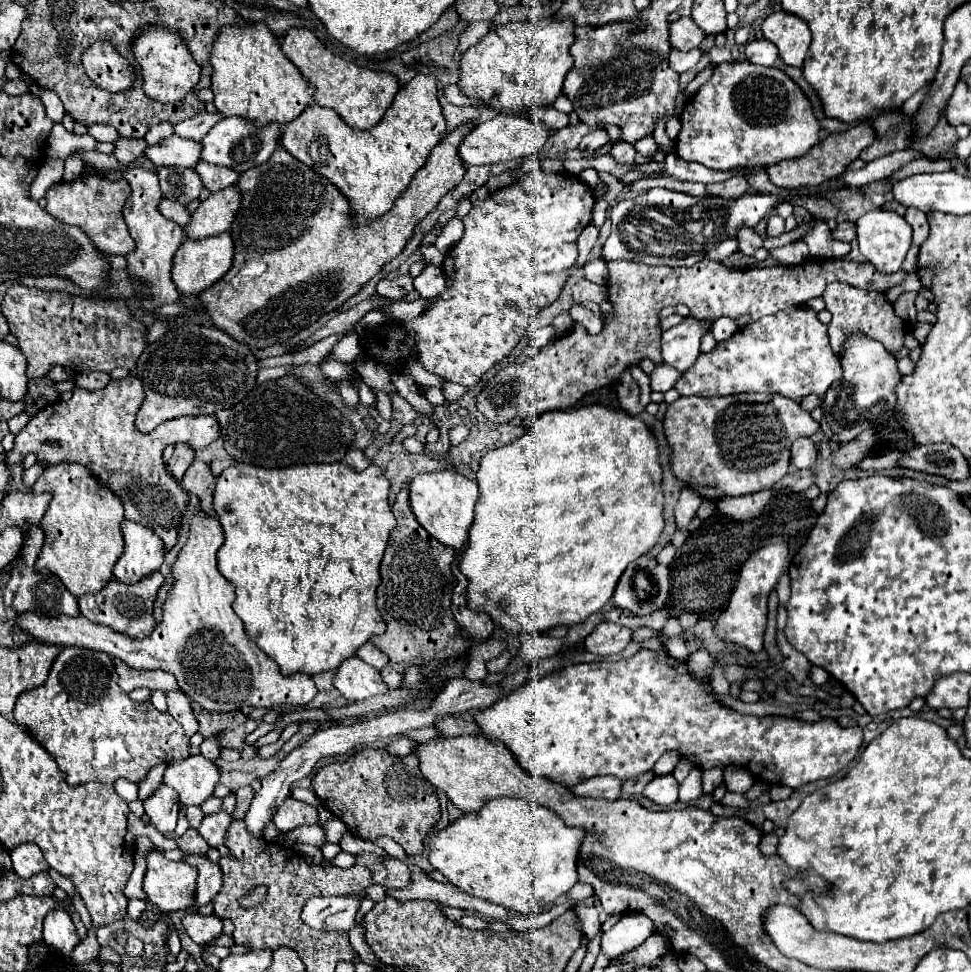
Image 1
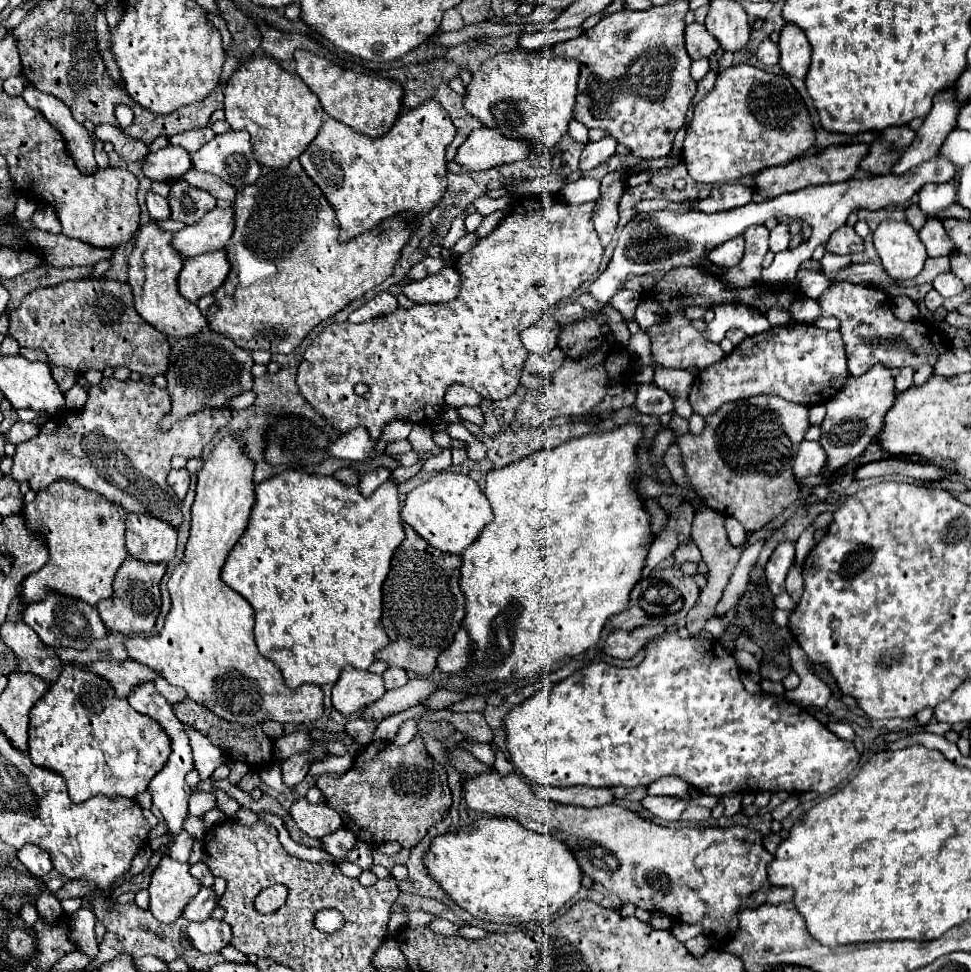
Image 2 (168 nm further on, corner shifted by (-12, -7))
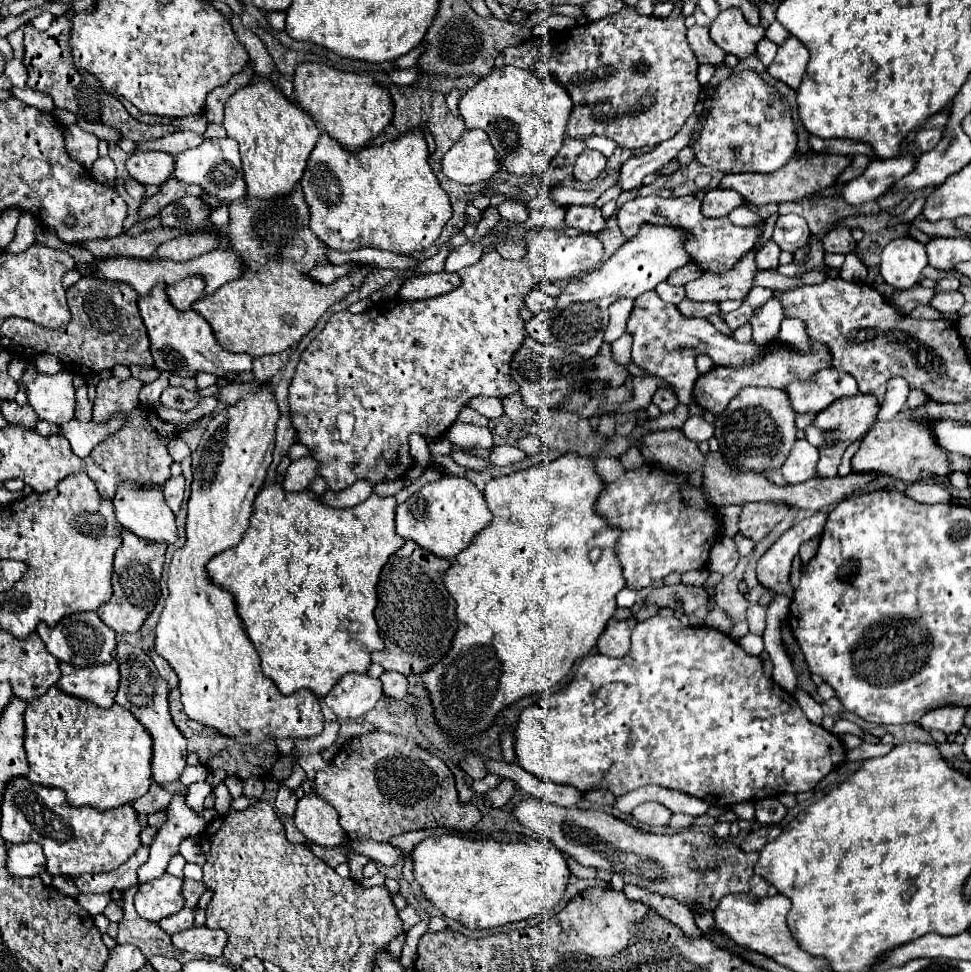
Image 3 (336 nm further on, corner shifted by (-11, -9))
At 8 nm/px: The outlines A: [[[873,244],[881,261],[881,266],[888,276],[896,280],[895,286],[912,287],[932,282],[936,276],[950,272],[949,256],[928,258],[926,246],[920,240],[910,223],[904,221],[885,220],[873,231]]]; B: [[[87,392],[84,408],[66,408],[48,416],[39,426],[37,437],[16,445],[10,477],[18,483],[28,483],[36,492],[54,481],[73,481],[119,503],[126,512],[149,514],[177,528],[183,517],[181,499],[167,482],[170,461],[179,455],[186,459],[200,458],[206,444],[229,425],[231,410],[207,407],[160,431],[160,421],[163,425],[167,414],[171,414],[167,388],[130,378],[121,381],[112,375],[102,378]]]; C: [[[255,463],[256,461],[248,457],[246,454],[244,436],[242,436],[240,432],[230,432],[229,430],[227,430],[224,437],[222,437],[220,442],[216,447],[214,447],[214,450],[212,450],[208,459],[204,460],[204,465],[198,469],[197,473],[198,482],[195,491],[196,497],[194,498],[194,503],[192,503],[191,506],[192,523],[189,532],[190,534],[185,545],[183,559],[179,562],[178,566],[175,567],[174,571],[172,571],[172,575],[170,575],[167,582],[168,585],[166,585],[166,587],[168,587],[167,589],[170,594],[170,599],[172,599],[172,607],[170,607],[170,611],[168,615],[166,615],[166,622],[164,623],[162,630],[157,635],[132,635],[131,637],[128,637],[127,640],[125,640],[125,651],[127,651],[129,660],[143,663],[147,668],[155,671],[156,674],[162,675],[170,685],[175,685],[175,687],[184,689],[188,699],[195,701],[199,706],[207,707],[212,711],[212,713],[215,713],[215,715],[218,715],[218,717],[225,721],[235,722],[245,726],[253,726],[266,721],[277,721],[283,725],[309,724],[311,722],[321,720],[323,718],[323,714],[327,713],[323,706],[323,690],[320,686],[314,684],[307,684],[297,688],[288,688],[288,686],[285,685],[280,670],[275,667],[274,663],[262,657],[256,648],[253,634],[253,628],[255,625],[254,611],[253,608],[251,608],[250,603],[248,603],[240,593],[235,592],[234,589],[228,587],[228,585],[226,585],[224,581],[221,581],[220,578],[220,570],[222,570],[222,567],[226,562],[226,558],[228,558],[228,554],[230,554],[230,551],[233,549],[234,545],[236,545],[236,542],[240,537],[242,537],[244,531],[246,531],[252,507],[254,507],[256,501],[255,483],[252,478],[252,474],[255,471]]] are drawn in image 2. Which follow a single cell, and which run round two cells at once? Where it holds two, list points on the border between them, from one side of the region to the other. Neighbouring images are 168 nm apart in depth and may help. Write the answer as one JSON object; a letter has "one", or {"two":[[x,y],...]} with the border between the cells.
{"A":{"two":[[927,257],[921,270],[915,276],[897,282]]},"B":"one","C":"one"}

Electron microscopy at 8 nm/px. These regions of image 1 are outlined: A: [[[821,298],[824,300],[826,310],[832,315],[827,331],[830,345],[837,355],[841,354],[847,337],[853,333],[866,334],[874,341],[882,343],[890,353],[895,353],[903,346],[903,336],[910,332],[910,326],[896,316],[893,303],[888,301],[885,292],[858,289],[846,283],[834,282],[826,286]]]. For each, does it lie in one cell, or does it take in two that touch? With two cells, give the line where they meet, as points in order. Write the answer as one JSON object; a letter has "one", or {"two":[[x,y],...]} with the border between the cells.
{"A":"one"}

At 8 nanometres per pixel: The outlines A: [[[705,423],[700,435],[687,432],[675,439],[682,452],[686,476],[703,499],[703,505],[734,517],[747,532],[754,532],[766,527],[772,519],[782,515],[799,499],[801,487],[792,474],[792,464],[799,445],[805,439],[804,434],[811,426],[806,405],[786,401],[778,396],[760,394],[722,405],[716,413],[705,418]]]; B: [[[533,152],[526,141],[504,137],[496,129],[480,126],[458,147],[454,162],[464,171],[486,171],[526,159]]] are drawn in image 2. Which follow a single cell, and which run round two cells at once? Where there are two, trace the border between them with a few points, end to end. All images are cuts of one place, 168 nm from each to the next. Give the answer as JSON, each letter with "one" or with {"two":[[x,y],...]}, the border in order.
{"A":"one","B":"one"}

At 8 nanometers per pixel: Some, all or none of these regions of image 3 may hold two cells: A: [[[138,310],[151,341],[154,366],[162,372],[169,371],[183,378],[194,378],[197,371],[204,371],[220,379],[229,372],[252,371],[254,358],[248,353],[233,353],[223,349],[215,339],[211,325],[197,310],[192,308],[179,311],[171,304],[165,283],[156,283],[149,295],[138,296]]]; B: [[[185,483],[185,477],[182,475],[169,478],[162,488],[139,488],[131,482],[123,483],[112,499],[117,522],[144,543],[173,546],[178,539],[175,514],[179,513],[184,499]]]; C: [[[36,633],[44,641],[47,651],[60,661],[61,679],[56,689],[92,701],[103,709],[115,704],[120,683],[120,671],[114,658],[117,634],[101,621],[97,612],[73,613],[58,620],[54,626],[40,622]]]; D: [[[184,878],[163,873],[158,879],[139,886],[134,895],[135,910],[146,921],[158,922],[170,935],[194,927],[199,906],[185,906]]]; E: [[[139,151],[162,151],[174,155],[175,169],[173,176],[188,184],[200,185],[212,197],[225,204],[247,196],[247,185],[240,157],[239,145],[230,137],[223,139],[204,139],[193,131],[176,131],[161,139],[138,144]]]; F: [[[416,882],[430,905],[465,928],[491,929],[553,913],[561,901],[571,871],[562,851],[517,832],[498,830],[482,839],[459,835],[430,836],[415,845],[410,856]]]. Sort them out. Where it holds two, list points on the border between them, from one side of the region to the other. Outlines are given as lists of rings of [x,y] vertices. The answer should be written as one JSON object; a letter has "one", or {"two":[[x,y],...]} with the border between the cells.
{"A":"one","B":{"two":[[162,488],[164,501],[174,514]]},"C":{"two":[[113,657],[108,663],[80,667],[74,666],[69,662],[60,662]]},"D":{"two":[[186,906],[164,916],[158,922]]},"E":{"two":[[204,140],[197,146],[183,150],[174,156]]},"F":"one"}

